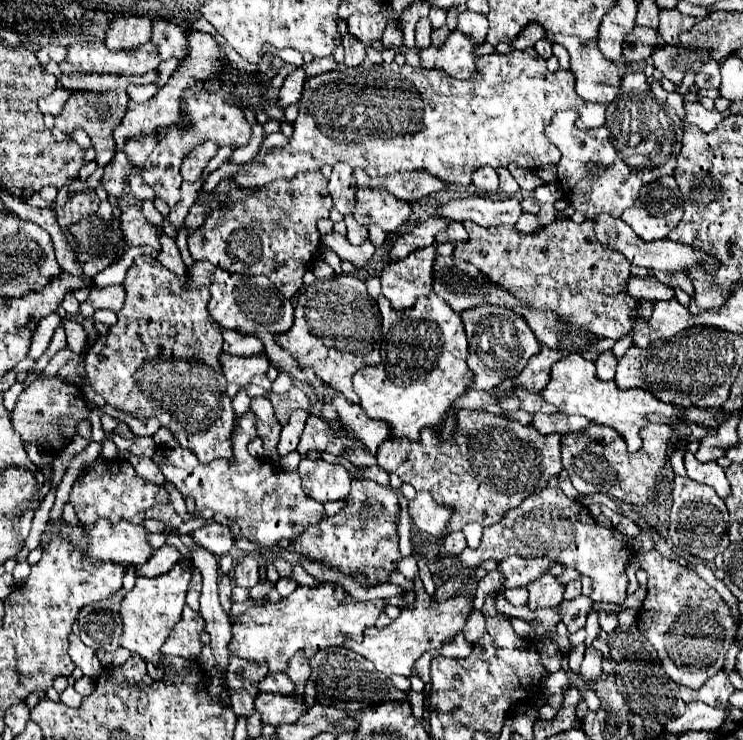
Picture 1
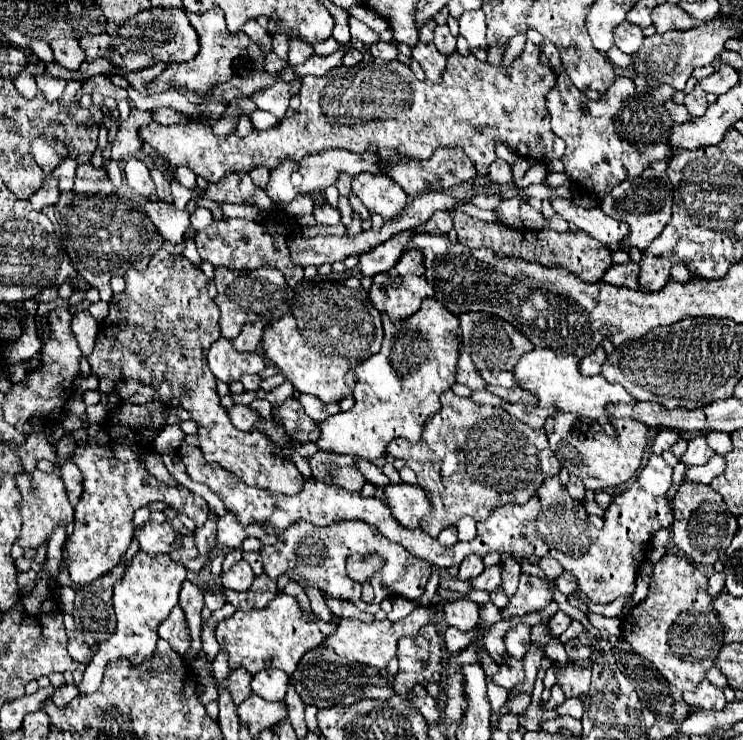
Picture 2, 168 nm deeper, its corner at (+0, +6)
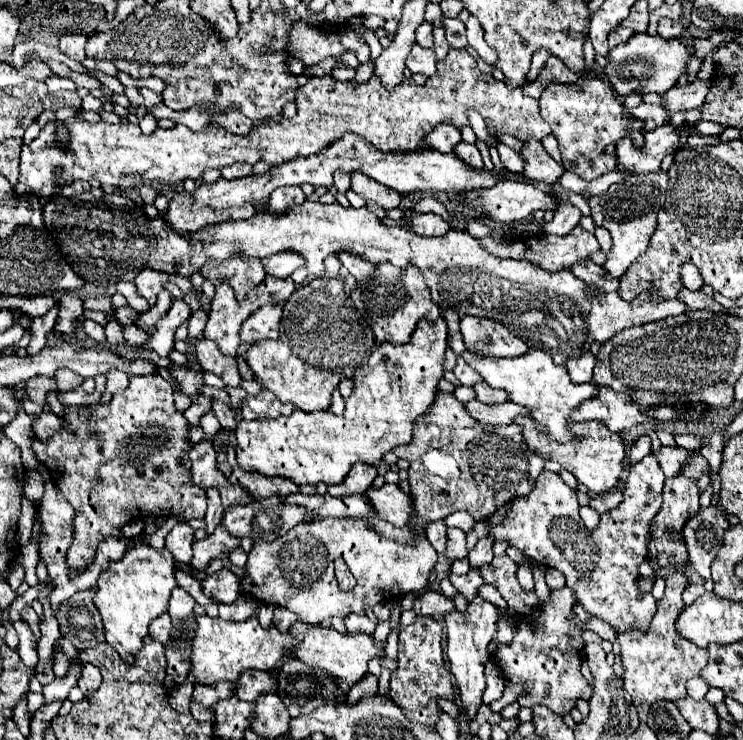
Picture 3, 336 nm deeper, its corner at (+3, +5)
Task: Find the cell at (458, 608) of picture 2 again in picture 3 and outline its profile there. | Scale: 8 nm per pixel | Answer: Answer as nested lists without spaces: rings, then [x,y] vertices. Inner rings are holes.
[[[426,590],[422,594],[418,594],[418,598],[414,600],[414,606],[412,610],[420,616],[442,616],[446,612],[452,612],[454,610],[454,604],[450,598],[446,598],[442,592],[432,592],[432,590]]]

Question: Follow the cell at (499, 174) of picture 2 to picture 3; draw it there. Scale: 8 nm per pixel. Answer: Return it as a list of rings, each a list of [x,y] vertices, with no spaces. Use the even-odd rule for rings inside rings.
[[[498,144],[498,154],[502,160],[502,166],[510,172],[522,172],[524,170],[524,158],[520,152],[508,148],[506,144]]]

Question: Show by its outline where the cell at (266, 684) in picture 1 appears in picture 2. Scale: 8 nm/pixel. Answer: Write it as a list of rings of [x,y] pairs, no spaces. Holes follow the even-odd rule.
[[[271,669],[271,671],[255,673],[255,677],[251,681],[251,689],[253,689],[253,693],[257,693],[259,697],[263,697],[267,701],[283,701],[287,683],[289,683],[287,673],[283,673],[279,669]]]

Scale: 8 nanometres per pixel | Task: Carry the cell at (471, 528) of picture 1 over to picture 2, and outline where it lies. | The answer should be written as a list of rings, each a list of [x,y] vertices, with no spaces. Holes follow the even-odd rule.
[[[473,517],[459,519],[457,529],[459,529],[459,541],[471,541],[475,537],[475,519]]]

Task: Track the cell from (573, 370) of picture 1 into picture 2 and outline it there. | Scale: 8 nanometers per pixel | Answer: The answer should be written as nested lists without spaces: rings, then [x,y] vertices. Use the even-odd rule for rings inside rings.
[[[535,347],[535,351],[519,359],[519,363],[515,365],[515,379],[519,387],[537,395],[539,405],[557,407],[559,411],[571,411],[577,413],[579,417],[599,421],[607,431],[607,435],[611,437],[615,437],[615,425],[611,423],[611,415],[607,415],[607,407],[611,403],[635,403],[635,399],[623,389],[623,385],[609,383],[607,379],[603,379],[603,375],[593,375],[593,377],[581,375],[579,361],[575,359],[575,355],[559,357],[543,347]]]

